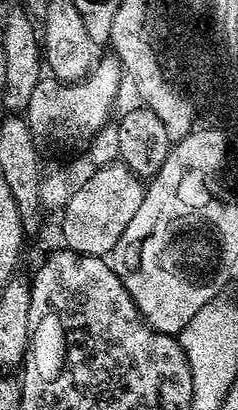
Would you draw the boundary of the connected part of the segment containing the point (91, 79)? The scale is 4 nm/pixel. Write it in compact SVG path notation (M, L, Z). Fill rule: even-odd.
M115 55L101 56L95 69L76 84L60 81L51 75L41 76L27 103L25 121L38 139L85 148L96 132L110 121L108 112L120 93L120 84L125 84L125 81L126 74Z

